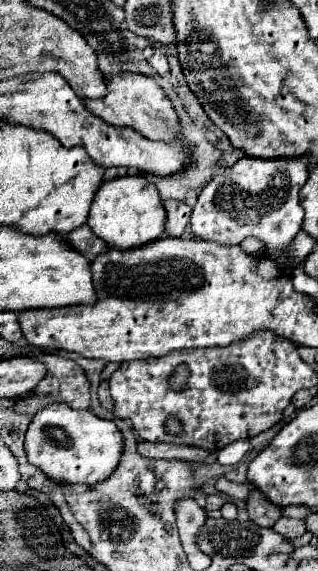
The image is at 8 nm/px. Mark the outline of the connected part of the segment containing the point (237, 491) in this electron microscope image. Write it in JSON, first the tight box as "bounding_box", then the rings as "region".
{"bounding_box":[217,481,253,499],"region":[[[217,481],[217,489],[219,491],[223,491],[225,495],[229,495],[229,497],[233,497],[233,499],[247,499],[249,497],[249,493],[251,493],[251,489],[253,489],[253,485],[249,485],[249,483],[243,483],[243,485],[239,485],[239,483],[233,483],[233,481]]]}

